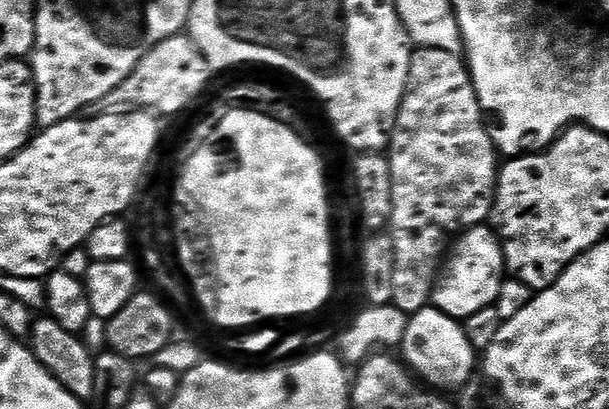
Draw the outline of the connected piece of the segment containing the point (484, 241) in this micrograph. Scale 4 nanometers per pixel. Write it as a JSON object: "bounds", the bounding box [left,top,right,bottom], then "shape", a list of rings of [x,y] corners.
{"bounds":[431,224,506,320],"shape":[[[485,224],[472,226],[452,243],[451,249],[444,259],[437,284],[433,288],[431,304],[439,312],[458,320],[463,320],[467,316],[475,316],[475,312],[480,312],[481,309],[496,303],[499,288],[504,284],[506,277],[505,257],[501,251],[501,240],[497,236],[497,231]]]}

